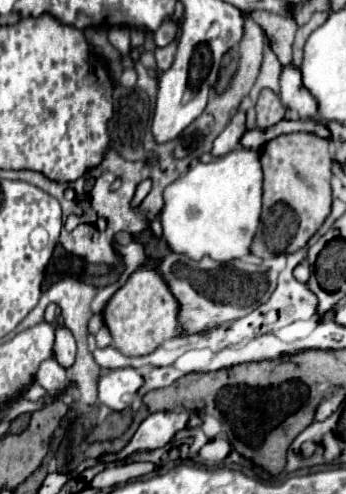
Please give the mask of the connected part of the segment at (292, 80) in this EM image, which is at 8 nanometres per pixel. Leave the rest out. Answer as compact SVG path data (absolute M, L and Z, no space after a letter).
M287 65L281 69L281 77L279 77L279 97L285 103L285 107L293 109L299 113L301 119L307 117L317 117L317 101L315 97L303 87L301 83L301 71L293 65Z

